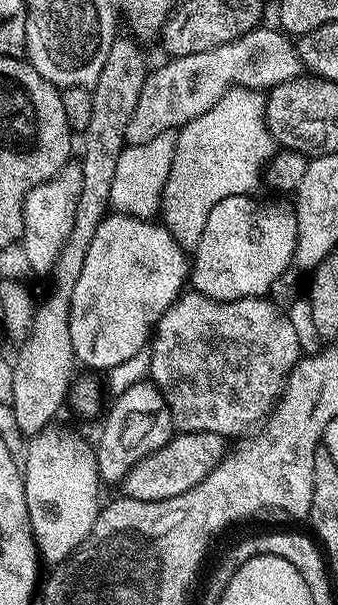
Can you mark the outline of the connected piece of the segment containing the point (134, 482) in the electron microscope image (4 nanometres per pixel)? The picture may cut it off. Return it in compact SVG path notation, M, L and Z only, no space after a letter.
M176 432L172 439L162 448L150 452L130 468L124 477L122 494L134 500L170 500L174 496L182 496L182 492L190 492L194 484L201 482L221 462L226 453L225 435L214 432Z

